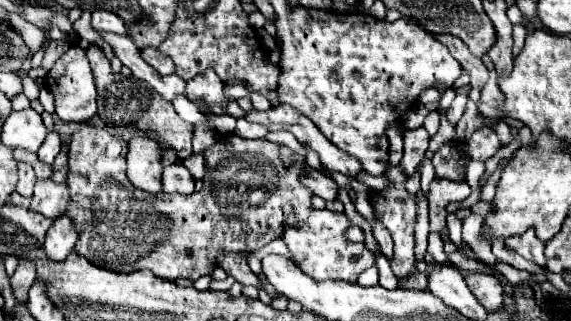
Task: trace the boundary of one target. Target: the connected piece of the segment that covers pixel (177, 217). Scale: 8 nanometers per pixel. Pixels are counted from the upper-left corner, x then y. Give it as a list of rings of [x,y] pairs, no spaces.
[[[86,124],[84,128],[80,128],[70,140],[70,154],[68,154],[68,168],[70,168],[70,172],[68,172],[68,180],[70,182],[68,182],[68,186],[70,186],[70,190],[74,190],[74,202],[70,204],[68,214],[78,222],[78,232],[80,232],[80,240],[78,240],[76,252],[86,256],[92,264],[104,266],[104,268],[110,268],[110,270],[116,270],[116,272],[134,272],[134,270],[148,268],[154,274],[158,274],[160,278],[164,278],[164,280],[176,280],[176,278],[198,280],[200,276],[212,274],[212,270],[218,266],[216,256],[220,252],[254,252],[254,250],[266,246],[268,242],[280,238],[282,236],[282,226],[286,224],[286,220],[288,220],[292,210],[296,212],[298,220],[306,220],[308,218],[308,212],[312,210],[312,206],[310,206],[312,192],[306,190],[298,182],[298,176],[302,174],[302,166],[304,166],[304,160],[300,156],[298,156],[298,166],[284,168],[282,160],[278,158],[278,144],[272,144],[272,142],[266,142],[266,140],[244,140],[244,138],[240,138],[236,134],[228,134],[228,136],[224,136],[224,140],[220,138],[210,148],[206,148],[204,150],[204,158],[206,158],[206,176],[204,176],[204,188],[200,192],[194,192],[194,194],[188,194],[188,196],[186,194],[164,194],[164,192],[148,194],[148,192],[132,186],[130,180],[126,178],[126,140],[116,138],[110,132],[106,132],[104,128],[98,128],[98,126]]]

